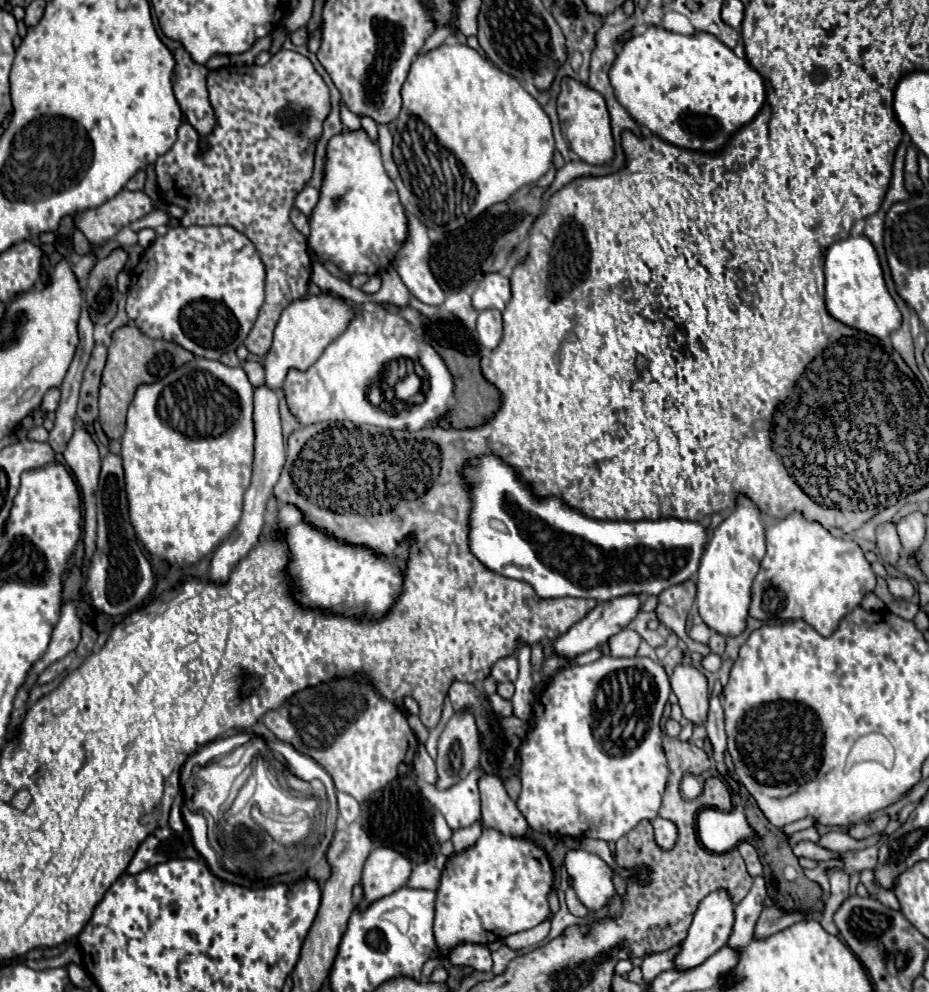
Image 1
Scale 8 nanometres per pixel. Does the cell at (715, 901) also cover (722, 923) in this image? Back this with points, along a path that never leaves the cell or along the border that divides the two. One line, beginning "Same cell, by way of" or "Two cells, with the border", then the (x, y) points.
Same cell, by way of (719, 912)

